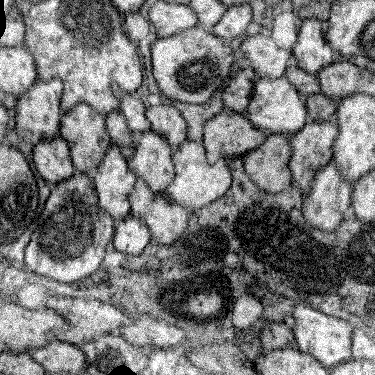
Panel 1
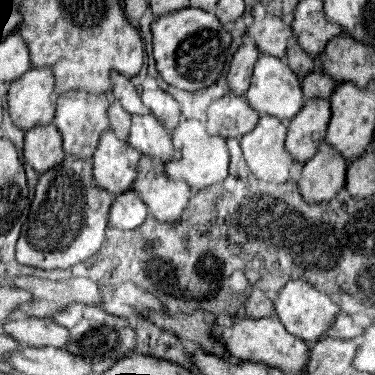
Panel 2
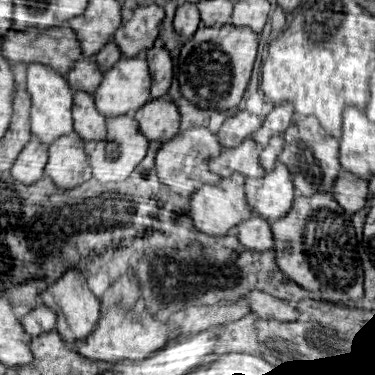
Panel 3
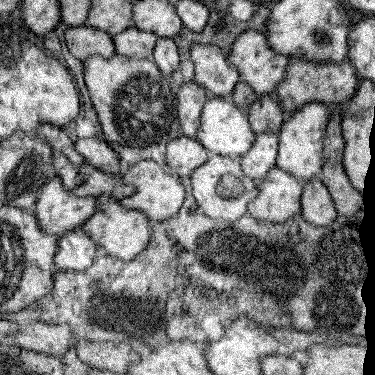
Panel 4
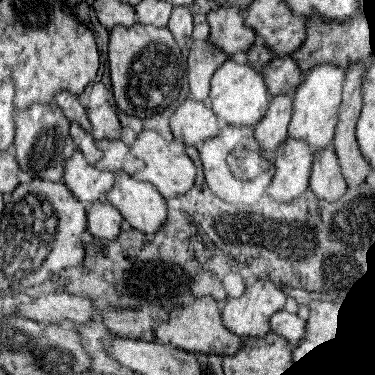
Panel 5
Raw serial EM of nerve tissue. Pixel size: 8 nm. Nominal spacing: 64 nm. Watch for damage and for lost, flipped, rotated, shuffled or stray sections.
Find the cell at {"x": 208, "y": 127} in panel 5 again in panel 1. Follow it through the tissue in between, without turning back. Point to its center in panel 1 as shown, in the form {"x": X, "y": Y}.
{"x": 228, "y": 136}

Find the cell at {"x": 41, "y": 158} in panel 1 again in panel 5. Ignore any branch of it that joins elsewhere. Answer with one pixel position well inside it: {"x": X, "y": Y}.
{"x": 4, "y": 169}

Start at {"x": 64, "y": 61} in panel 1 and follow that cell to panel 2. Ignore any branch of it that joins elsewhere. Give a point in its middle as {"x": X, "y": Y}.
{"x": 76, "y": 26}

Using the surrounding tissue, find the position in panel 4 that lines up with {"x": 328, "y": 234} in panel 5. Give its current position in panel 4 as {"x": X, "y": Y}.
{"x": 320, "y": 261}

